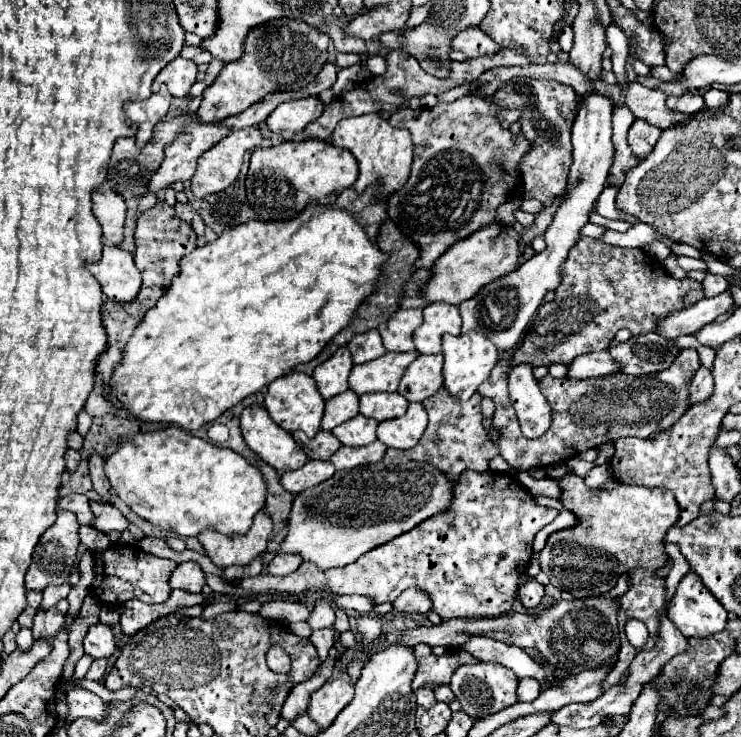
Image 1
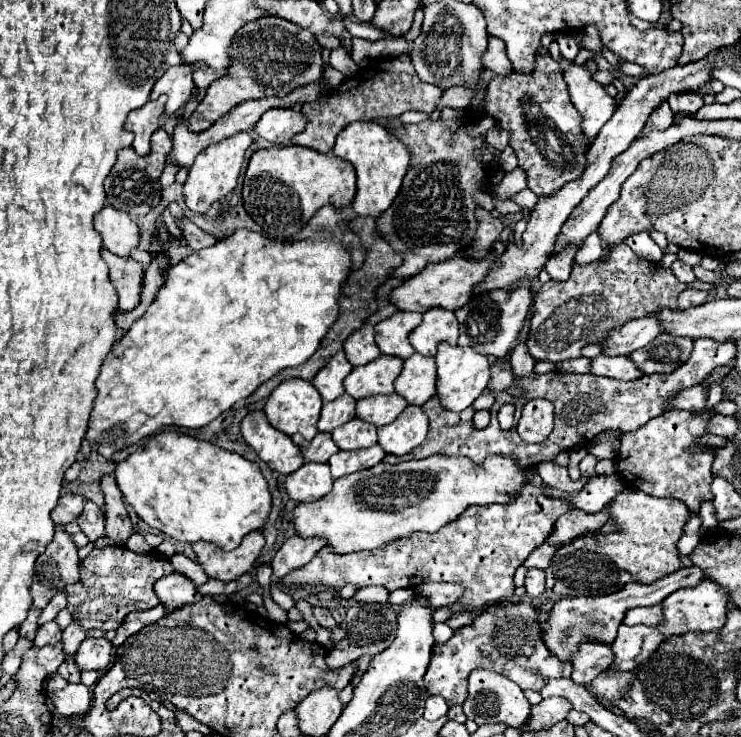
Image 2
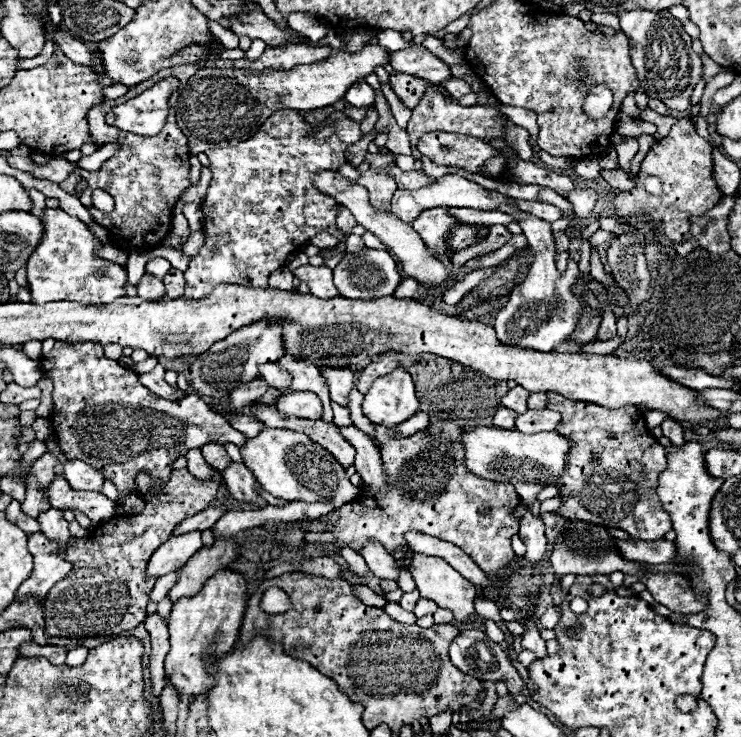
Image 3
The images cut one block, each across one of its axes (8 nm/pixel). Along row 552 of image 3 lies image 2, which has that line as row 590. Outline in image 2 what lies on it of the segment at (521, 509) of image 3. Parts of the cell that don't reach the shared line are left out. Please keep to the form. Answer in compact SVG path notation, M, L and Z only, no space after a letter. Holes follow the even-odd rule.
M530 568L528 574L526 574L526 594L528 598L538 598L546 592L544 588L544 570L538 570L538 568Z

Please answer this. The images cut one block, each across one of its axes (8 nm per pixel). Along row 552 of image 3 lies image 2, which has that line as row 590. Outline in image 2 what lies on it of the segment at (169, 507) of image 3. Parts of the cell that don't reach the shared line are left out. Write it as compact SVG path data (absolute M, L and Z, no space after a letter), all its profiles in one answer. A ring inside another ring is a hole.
M124 546L94 548L80 562L80 582L66 588L66 608L84 630L116 630L130 612L158 606L156 594L152 592L154 582L172 572L172 564L158 554L134 554Z

